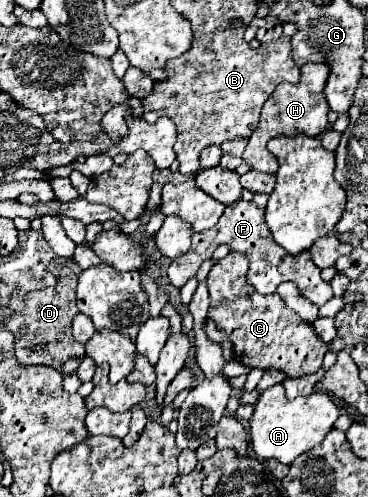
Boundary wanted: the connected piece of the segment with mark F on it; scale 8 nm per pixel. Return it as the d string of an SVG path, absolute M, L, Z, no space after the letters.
M236 201L234 205L226 205L220 221L216 223L214 229L208 229L204 233L192 235L192 247L186 251L186 255L180 255L176 261L170 263L168 267L168 279L174 287L182 287L190 277L196 275L198 267L206 261L212 259L212 253L218 245L228 245L230 251L238 251L248 257L250 269L246 275L246 281L258 291L258 293L274 293L276 287L284 281L292 281L298 285L298 291L302 297L310 299L316 305L324 305L332 297L332 287L330 283L322 281L320 269L312 263L308 251L302 251L300 255L284 255L284 249L280 249L264 221L264 209L256 207L252 201Z

